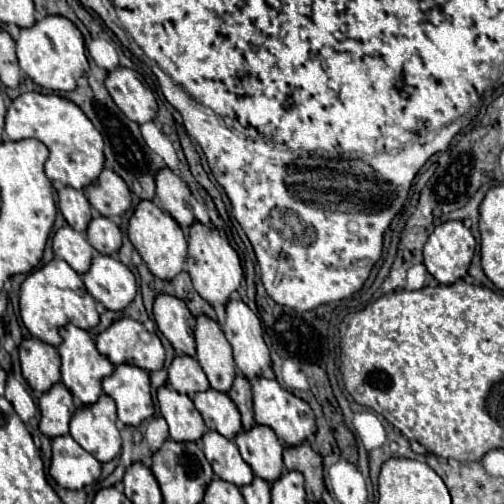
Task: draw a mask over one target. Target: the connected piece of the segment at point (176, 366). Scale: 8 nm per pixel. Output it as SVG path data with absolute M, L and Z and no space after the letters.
M190 355L174 357L168 369L168 383L172 389L186 395L194 395L196 391L206 391L210 387L198 359Z

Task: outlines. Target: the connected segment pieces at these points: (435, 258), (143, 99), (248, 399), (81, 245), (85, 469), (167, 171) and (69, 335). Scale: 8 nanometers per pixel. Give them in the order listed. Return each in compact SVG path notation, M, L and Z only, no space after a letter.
M446 221L434 229L424 245L424 265L428 273L444 285L466 277L474 257L476 239L462 221Z
M116 67L106 75L104 83L114 103L120 107L120 111L124 111L124 115L128 115L128 119L136 123L152 121L158 109L154 93L138 79L134 69Z
M236 373L228 395L236 403L240 415L242 415L244 429L252 427L254 425L254 411L252 411L252 387L250 387L250 381L244 375Z
M68 223L54 233L52 249L56 257L64 259L80 275L88 271L88 263L92 261L94 255L94 247L88 243L86 233L72 229Z
M60 435L52 439L52 463L50 475L60 487L82 489L94 483L102 473L102 463L88 451L84 451L72 435Z
M162 167L156 171L156 195L160 207L170 213L182 229L192 225L194 215L190 205L190 191L170 167Z
M64 325L58 329L62 343L58 345L58 353L60 353L60 361L62 361L62 383L70 389L70 393L74 397L78 397L84 405L92 405L98 401L98 397L102 395L102 379L104 375L110 375L114 371L114 365L110 363L110 359L102 353L98 353L98 349L94 347L94 341L90 339L86 329L80 329L76 325Z

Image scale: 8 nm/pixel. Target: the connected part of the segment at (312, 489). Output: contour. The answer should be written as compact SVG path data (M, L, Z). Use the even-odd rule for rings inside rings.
M308 441L298 443L294 447L286 445L284 465L286 465L286 469L296 469L306 477L308 501L320 501L322 499L322 491L324 491L322 455L316 453Z

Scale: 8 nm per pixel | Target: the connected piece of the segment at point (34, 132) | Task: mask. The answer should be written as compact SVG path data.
M28 91L12 99L6 113L6 135L12 141L26 137L40 139L50 151L50 157L44 165L46 177L74 189L84 189L86 185L94 183L104 167L104 141L100 131L96 131L92 121L80 111L80 107L76 107L76 103L56 93L44 95Z

